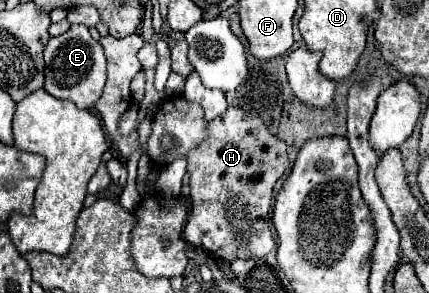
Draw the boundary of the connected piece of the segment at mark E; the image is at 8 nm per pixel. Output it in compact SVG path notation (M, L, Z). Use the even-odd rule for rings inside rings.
M70 26L68 32L52 36L44 48L44 62L44 88L48 94L62 100L70 100L78 108L92 108L96 104L106 84L106 56L100 42L90 36L86 26Z

